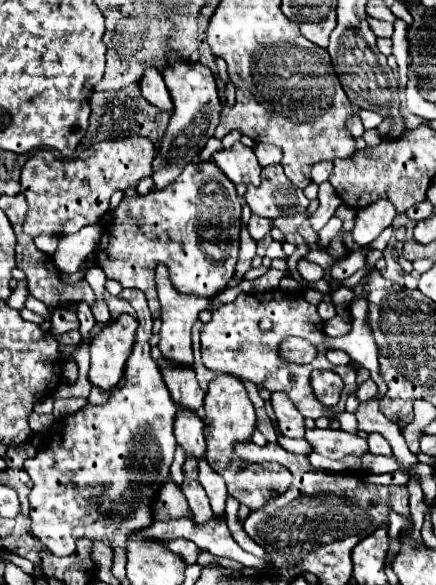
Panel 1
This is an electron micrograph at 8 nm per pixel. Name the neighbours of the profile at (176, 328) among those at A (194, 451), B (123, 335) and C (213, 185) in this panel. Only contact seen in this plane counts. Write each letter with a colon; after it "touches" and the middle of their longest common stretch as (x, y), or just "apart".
A: apart
B: apart
C: touches (173, 287)

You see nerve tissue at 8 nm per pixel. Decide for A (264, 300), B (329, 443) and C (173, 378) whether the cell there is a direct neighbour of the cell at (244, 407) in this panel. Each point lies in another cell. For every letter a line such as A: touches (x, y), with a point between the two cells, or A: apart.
A: touches (228, 374)
B: apart
C: touches (203, 401)

